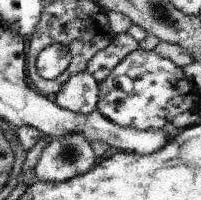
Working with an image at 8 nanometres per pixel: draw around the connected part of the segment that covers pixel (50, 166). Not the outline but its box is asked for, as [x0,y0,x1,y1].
[34,133,96,184]

